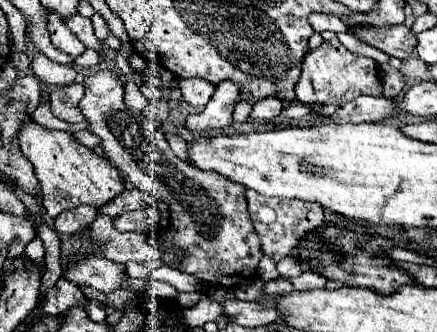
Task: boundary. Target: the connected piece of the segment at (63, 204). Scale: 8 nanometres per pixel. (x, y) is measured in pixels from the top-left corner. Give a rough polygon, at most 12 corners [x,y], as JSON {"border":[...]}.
{"border":[[20,129],[50,217],[124,191],[108,159],[68,131]]}

